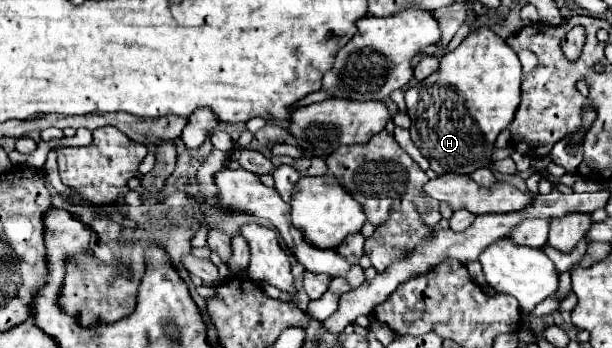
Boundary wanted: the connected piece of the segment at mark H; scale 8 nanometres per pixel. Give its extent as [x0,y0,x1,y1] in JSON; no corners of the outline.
[405,27,521,175]

